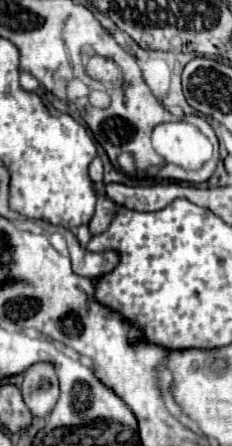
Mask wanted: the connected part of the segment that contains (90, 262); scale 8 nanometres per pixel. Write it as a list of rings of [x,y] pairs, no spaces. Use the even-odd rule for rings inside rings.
[[[45,226],[45,232],[53,234],[57,232],[67,240],[67,248],[69,248],[69,258],[71,258],[71,268],[77,276],[85,276],[85,278],[101,278],[103,274],[107,274],[109,270],[115,268],[115,264],[119,262],[115,252],[103,252],[103,254],[91,254],[87,252],[77,238],[65,230],[65,228],[55,228],[55,226]]]

